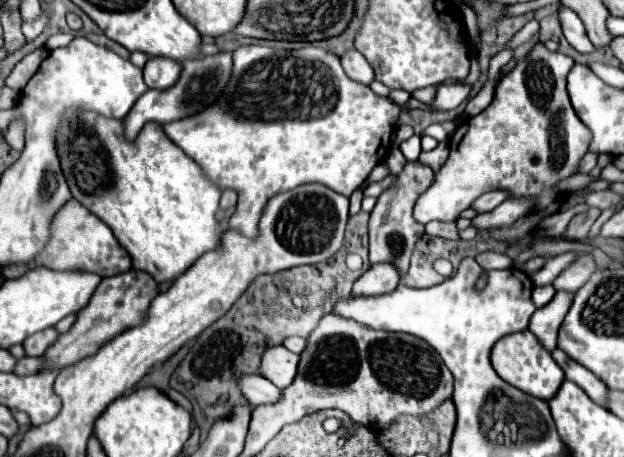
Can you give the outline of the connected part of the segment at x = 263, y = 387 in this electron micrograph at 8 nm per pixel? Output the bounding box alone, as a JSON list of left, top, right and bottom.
[240,374,282,406]

